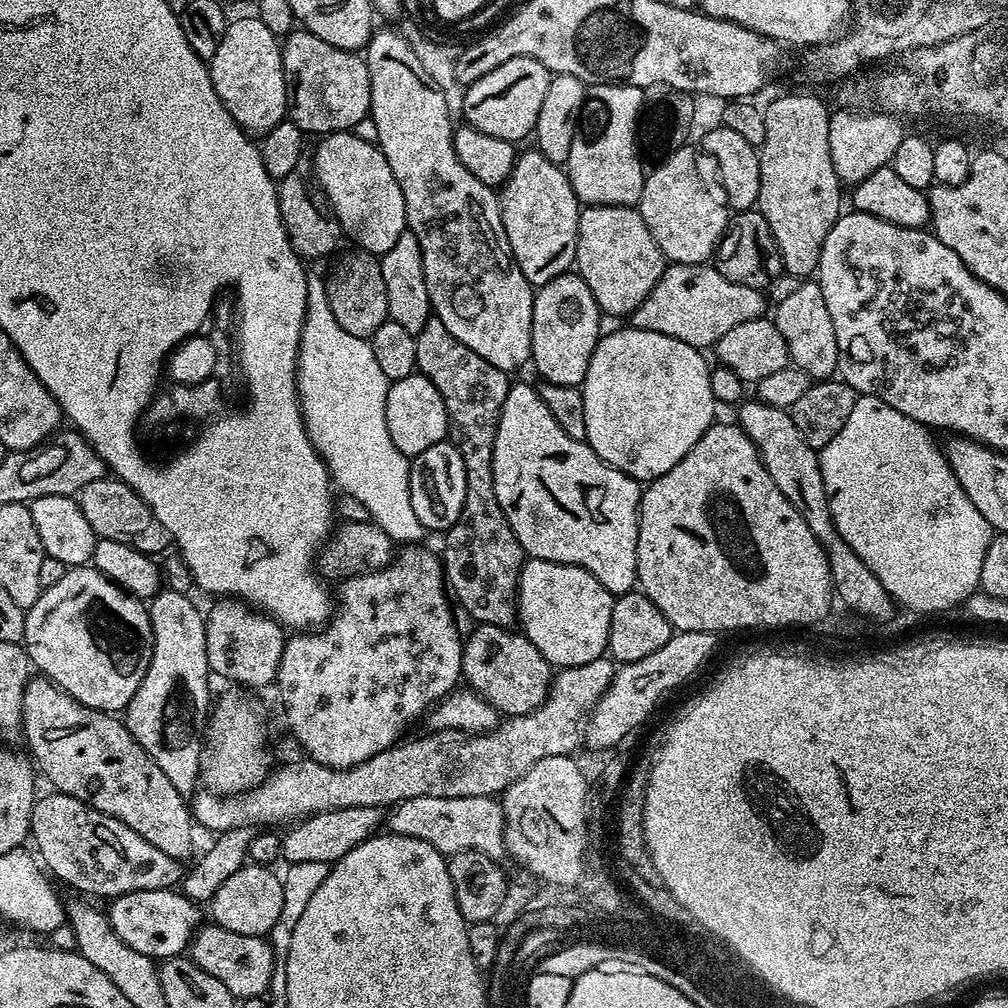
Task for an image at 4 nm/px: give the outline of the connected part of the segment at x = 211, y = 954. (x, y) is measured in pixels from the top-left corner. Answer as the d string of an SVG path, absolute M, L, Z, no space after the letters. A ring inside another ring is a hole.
M211 922L196 929L190 945L190 958L206 974L214 974L230 994L240 1000L260 998L268 991L271 975L275 973L275 954L269 941L263 936L234 934L234 930L222 930Z

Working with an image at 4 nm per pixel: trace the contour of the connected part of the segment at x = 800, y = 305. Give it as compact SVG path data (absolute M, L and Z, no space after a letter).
M800 283L794 294L789 294L775 307L774 323L778 326L782 338L786 338L791 363L803 370L813 381L835 377L840 362L838 338L834 338L834 322L830 322L830 310L826 310L826 298L822 298L819 283Z

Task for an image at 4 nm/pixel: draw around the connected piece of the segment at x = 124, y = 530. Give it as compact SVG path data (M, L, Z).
M105 478L90 482L78 493L78 503L82 514L86 514L86 522L90 522L90 530L101 540L122 542L126 546L136 548L140 552L157 554L169 543L168 532L146 506L146 502L126 482L115 478Z

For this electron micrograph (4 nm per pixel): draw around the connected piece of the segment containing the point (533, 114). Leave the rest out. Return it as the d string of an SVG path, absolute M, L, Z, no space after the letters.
M510 58L510 62L502 62L490 74L482 74L478 82L467 85L464 92L464 116L467 127L477 128L482 134L490 134L490 138L502 138L513 142L521 142L533 135L538 122L538 110L542 110L542 102L546 98L546 86L550 86L553 73L548 72L542 62L534 58Z

